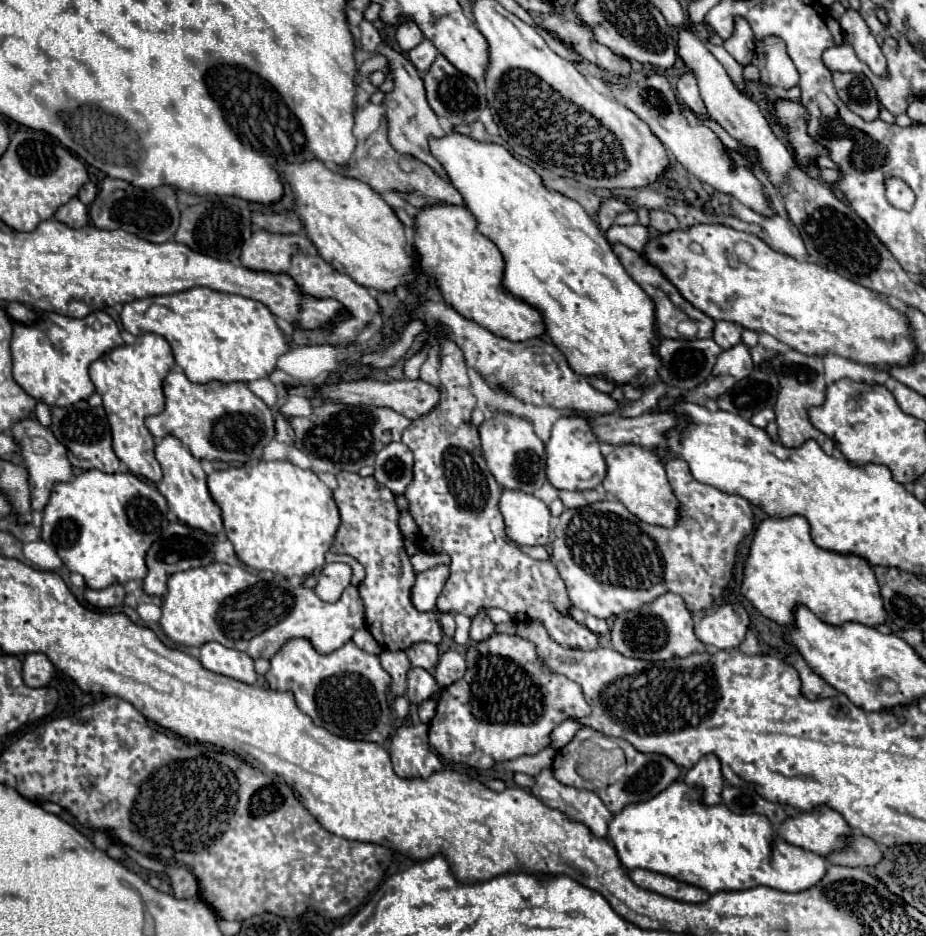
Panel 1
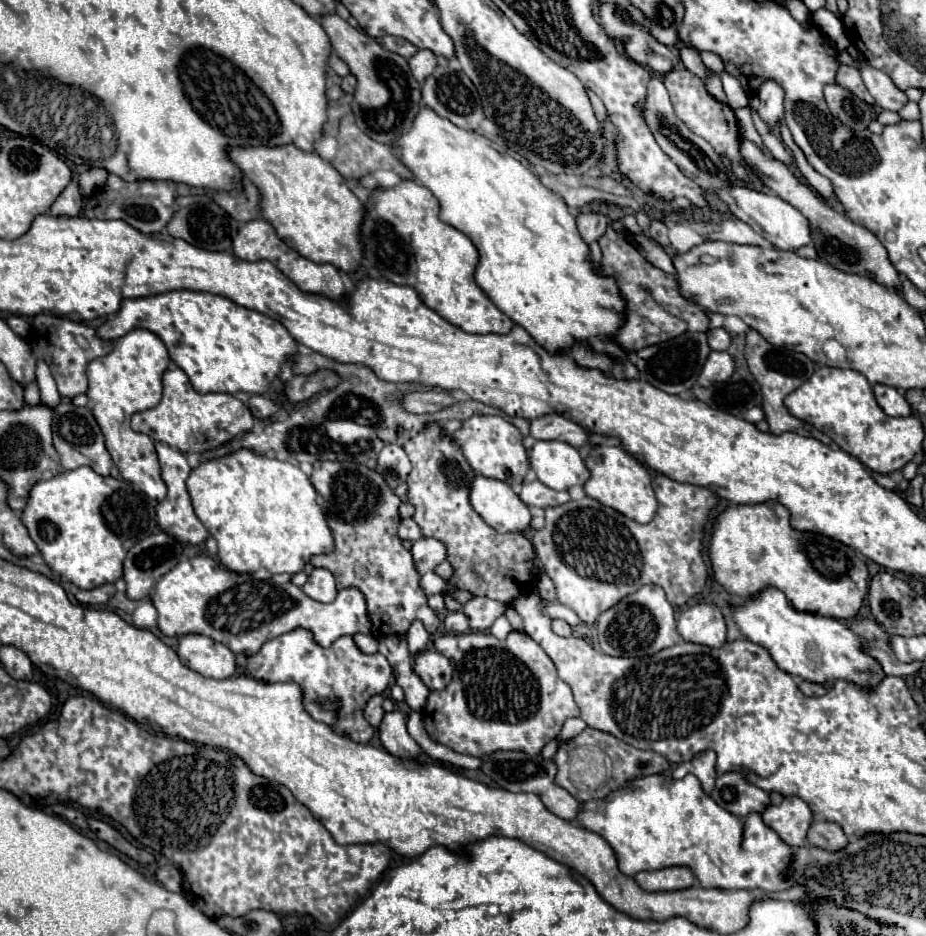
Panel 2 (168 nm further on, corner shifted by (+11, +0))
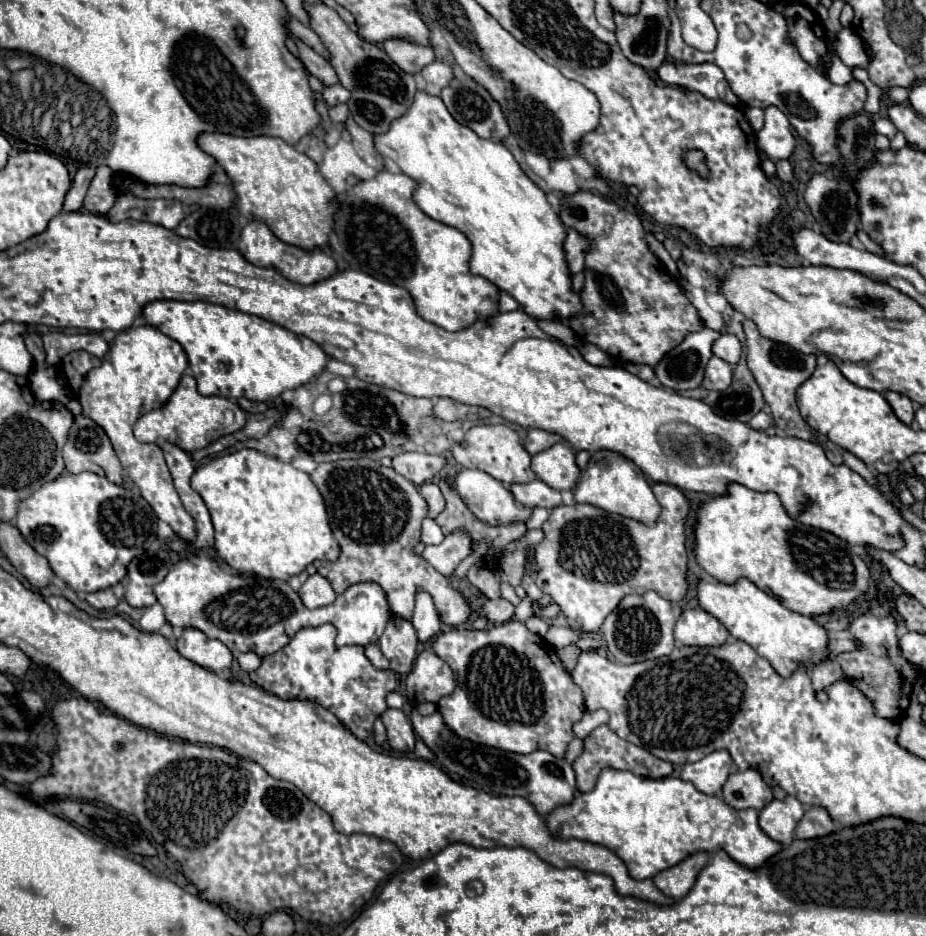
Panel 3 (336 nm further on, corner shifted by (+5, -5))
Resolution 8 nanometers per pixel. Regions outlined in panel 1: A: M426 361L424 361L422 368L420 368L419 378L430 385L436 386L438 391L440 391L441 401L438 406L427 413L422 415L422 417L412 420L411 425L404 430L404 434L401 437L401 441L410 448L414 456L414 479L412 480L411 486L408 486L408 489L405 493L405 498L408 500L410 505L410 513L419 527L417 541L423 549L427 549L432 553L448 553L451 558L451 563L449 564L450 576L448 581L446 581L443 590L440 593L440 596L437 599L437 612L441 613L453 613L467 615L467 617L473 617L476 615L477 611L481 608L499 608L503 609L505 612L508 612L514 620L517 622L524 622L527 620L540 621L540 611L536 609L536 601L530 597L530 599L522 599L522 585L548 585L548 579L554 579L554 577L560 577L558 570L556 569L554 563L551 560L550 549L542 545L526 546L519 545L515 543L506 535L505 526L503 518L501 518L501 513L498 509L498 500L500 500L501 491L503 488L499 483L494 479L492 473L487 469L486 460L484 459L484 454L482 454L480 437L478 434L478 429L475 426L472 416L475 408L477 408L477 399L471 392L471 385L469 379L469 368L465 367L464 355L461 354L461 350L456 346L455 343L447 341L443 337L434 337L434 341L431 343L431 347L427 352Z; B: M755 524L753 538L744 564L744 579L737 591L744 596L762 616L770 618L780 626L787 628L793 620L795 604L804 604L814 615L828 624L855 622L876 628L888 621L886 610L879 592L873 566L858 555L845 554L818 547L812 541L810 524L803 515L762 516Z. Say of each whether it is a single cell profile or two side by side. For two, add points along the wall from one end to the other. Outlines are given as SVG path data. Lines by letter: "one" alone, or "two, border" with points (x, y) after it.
A: one
B: one

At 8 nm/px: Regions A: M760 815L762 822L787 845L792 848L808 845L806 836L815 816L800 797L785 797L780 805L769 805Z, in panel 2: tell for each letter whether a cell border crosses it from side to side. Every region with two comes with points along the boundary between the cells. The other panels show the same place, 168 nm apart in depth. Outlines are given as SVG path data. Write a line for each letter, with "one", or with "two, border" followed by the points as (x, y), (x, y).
A: one

